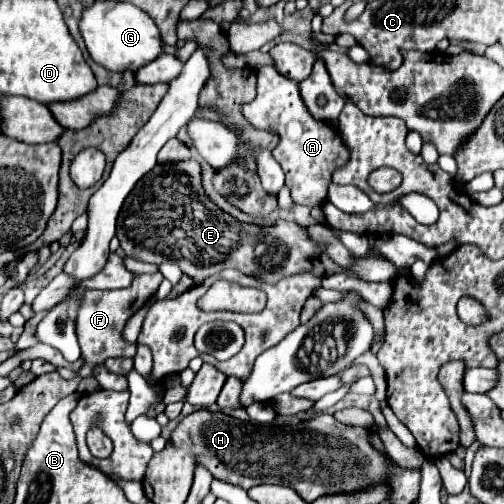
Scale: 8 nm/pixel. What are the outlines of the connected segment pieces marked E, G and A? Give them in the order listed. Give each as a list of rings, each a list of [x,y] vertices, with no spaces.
[[[195,159],[189,161],[169,161],[169,163],[157,163],[145,177],[139,181],[133,191],[127,195],[121,213],[117,217],[117,237],[121,241],[121,249],[127,257],[135,257],[139,261],[147,263],[165,263],[173,261],[179,263],[181,271],[195,279],[195,283],[201,283],[205,277],[219,273],[221,269],[239,269],[247,271],[247,275],[253,275],[255,279],[261,279],[265,283],[277,283],[279,279],[295,273],[295,271],[313,271],[319,277],[343,273],[339,265],[335,265],[323,247],[315,245],[309,237],[305,227],[299,227],[293,221],[275,221],[271,227],[259,227],[241,223],[235,217],[231,217],[227,211],[219,209],[205,193],[201,185],[201,165]]]
[[[95,1],[85,7],[79,19],[79,33],[91,59],[109,71],[137,71],[143,63],[151,63],[155,55],[163,53],[161,35],[147,15],[131,3],[123,1]]]
[[[263,65],[257,69],[257,97],[255,101],[243,105],[243,115],[253,127],[267,129],[279,135],[279,145],[273,157],[285,171],[285,183],[291,189],[291,197],[301,205],[323,205],[327,201],[327,185],[331,183],[331,171],[339,163],[347,161],[347,149],[339,141],[337,129],[323,121],[315,121],[305,103],[299,99],[299,83],[287,79],[275,71],[273,65]]]

